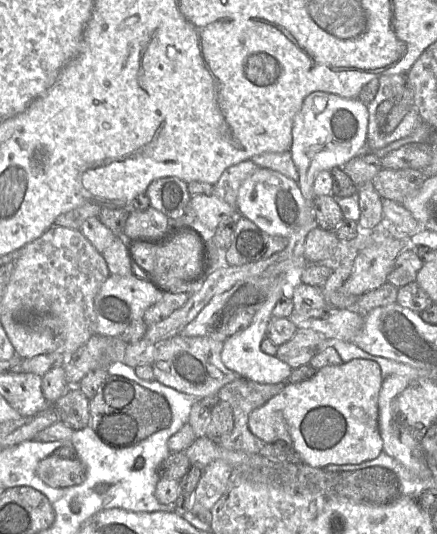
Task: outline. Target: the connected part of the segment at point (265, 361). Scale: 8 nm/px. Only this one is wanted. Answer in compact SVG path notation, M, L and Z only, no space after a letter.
M283 275L277 276L277 284L270 291L270 296L265 303L254 313L253 322L244 332L228 337L224 342L221 359L224 365L236 372L240 377L258 383L276 384L286 382L292 373L292 367L280 360L277 356L272 356L263 352L262 341L267 338L266 331L271 320L273 309L277 302L286 292L289 291L289 281Z

